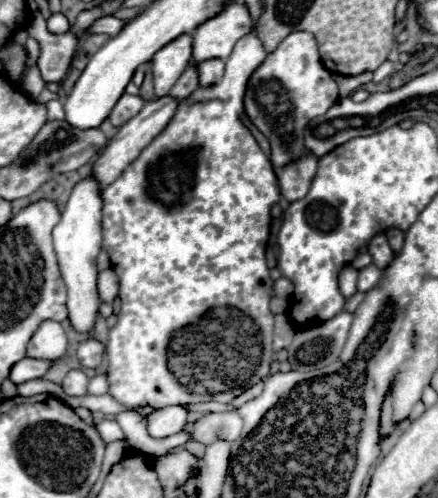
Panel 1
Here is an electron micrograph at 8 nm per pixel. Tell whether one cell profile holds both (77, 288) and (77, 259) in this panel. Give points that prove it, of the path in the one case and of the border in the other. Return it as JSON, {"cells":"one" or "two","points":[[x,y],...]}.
{"cells":"one","points":[[74,285]]}

